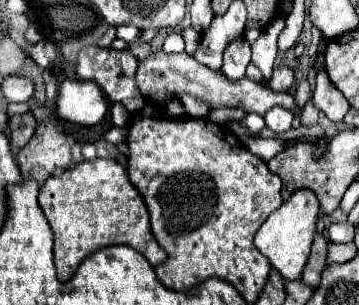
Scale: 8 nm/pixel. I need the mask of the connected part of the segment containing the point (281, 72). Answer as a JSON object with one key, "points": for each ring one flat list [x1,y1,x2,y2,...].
{"points":[[277,66,273,68,271,80,267,82,267,86,275,92,287,92,291,86,295,84,295,72,287,66]]}

